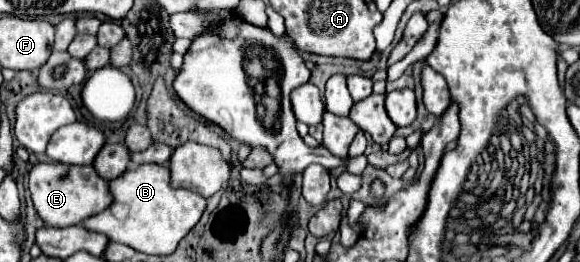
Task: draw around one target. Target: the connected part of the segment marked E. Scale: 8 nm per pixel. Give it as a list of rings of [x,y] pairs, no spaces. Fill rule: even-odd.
[[[40,163],[32,167],[30,193],[38,215],[50,227],[78,225],[86,217],[104,211],[112,203],[108,181],[98,177],[94,167],[78,167],[78,165],[62,165],[62,163]]]

